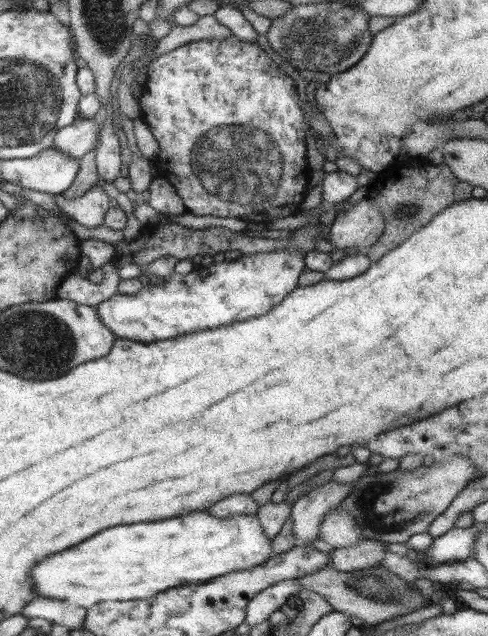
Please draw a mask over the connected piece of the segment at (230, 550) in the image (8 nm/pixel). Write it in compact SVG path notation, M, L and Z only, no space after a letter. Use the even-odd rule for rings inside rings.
M197 510L157 523L117 525L93 535L89 541L67 549L65 553L57 553L41 561L41 565L32 570L34 591L37 596L75 603L87 610L103 601L149 599L170 588L205 584L217 577L257 568L271 558L271 541L272 538L261 528L257 514L239 514L225 519L211 515L209 510Z

